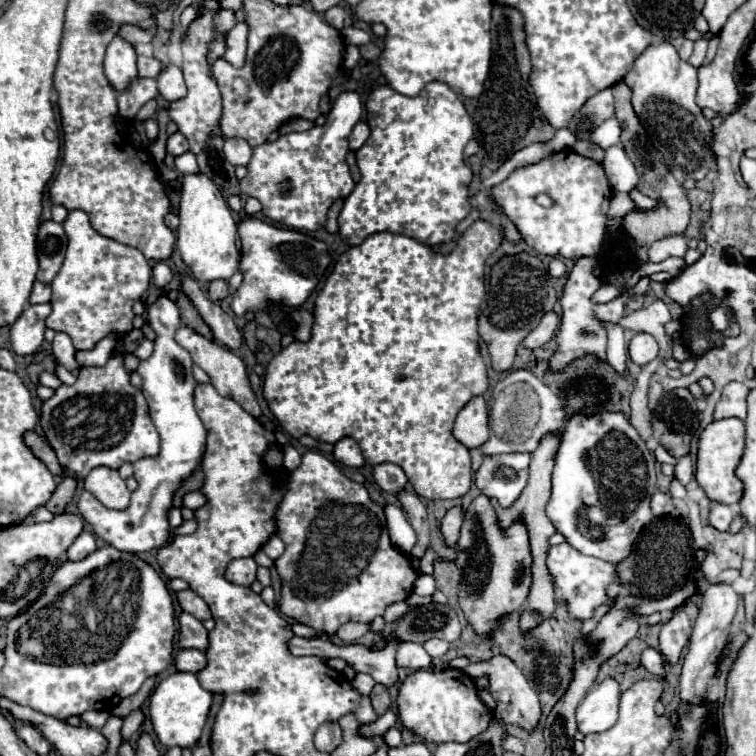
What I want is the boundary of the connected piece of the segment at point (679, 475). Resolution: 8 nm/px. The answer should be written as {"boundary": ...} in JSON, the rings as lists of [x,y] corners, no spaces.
{"boundary":[[[684,455],[682,459],[678,459],[678,463],[674,465],[674,477],[682,485],[688,485],[688,481],[694,477],[694,467],[692,467],[692,461],[690,461],[688,455]]]}

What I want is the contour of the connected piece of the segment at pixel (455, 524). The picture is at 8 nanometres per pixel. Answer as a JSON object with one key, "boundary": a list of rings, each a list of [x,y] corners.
{"boundary":[[[454,507],[442,519],[442,535],[446,539],[446,545],[450,545],[450,547],[456,545],[460,525],[462,525],[462,509],[460,507]]]}

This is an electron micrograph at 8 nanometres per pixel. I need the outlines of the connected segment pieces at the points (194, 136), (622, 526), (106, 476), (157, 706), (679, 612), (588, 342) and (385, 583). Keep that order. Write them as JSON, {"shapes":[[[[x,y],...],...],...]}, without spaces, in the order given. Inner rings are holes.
{"shapes":[[[[204,11],[202,17],[194,19],[190,29],[188,29],[186,39],[182,41],[182,53],[184,53],[182,73],[184,73],[184,81],[186,81],[186,87],[188,87],[188,95],[184,99],[176,101],[176,103],[170,103],[170,107],[168,107],[170,119],[178,125],[178,131],[188,139],[192,153],[200,153],[200,149],[204,147],[210,133],[216,131],[218,119],[220,119],[220,113],[222,113],[222,97],[220,97],[216,81],[210,77],[208,63],[206,63],[208,43],[214,37],[212,17],[214,17],[212,11]]],[[[598,413],[594,417],[572,415],[566,421],[562,443],[554,465],[554,497],[552,523],[566,541],[584,555],[620,563],[630,555],[630,549],[646,523],[650,523],[650,497],[656,491],[656,457],[622,413]]],[[[96,467],[84,479],[84,487],[106,507],[126,509],[130,503],[130,491],[116,469]]],[[[174,673],[158,683],[150,697],[150,719],[154,731],[162,745],[166,747],[192,747],[200,739],[202,727],[206,723],[208,711],[212,705],[213,695],[198,683],[194,673]]],[[[694,595],[686,605],[678,607],[672,615],[672,619],[662,625],[660,631],[660,653],[666,657],[668,663],[676,663],[680,657],[682,647],[688,645],[690,641],[690,631],[692,631],[692,621],[688,617],[688,609],[698,605],[700,595]]],[[[582,257],[582,259],[578,259],[574,263],[574,269],[568,273],[568,283],[566,283],[564,293],[562,293],[562,299],[560,299],[560,303],[562,303],[562,323],[560,323],[560,329],[558,329],[558,335],[556,335],[558,351],[550,359],[550,367],[552,369],[560,369],[560,367],[568,365],[572,359],[582,357],[586,353],[594,353],[600,361],[604,361],[606,359],[606,331],[600,327],[598,319],[618,323],[624,317],[624,303],[626,303],[628,295],[616,297],[614,301],[610,301],[606,305],[594,305],[590,301],[592,293],[602,283],[602,279],[592,273],[592,267],[596,263],[598,261],[594,257]]],[[[306,451],[300,467],[288,477],[286,495],[276,509],[276,535],[286,545],[282,557],[274,563],[282,579],[278,611],[324,635],[334,635],[348,621],[370,623],[374,617],[384,615],[390,603],[404,601],[412,593],[412,583],[418,577],[410,559],[392,547],[384,511],[370,501],[366,487],[344,477],[332,461],[316,451]]]]}

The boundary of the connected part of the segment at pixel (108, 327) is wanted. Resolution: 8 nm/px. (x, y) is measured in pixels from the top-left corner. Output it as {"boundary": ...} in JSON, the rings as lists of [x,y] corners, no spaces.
{"boundary":[[[78,209],[70,211],[68,219],[64,221],[64,229],[68,235],[68,249],[64,255],[64,265],[58,271],[56,279],[52,281],[52,301],[50,301],[52,313],[46,317],[46,327],[70,335],[76,351],[94,349],[94,345],[108,335],[114,335],[116,339],[124,339],[134,329],[132,305],[150,287],[150,279],[152,279],[150,263],[136,247],[122,245],[114,239],[98,235],[92,229],[88,215],[84,211]]]}

